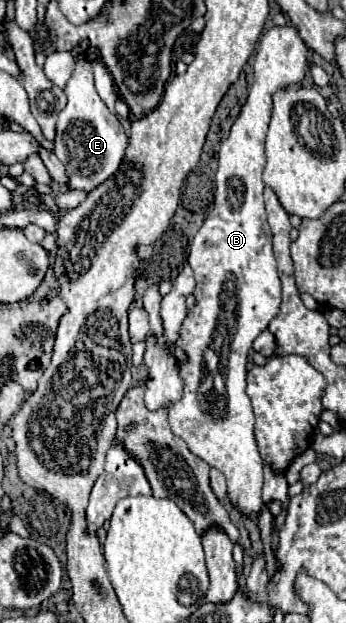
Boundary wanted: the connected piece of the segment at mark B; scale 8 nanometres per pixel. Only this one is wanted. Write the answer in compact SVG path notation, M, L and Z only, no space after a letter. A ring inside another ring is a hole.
M294 25L270 27L262 39L254 61L254 85L250 89L248 101L244 103L240 117L230 129L228 139L220 145L220 161L216 171L216 193L214 193L214 207L208 211L208 217L200 231L196 233L188 265L194 269L196 275L196 305L188 309L188 315L180 329L178 345L188 353L188 361L180 363L180 373L184 379L184 397L182 401L170 405L170 427L172 433L186 441L190 451L204 459L210 467L216 467L224 473L228 483L228 497L232 505L242 515L260 513L262 509L262 457L256 447L254 439L254 413L250 399L246 395L246 363L248 351L252 349L254 339L268 327L268 323L278 315L280 309L280 279L276 271L276 261L272 255L272 233L267 223L262 199L262 167L266 163L264 155L264 139L268 131L270 111L272 111L272 93L284 89L286 85L300 83L306 73L308 65L308 45L300 37ZM222 375L222 389L214 391L214 379Z

